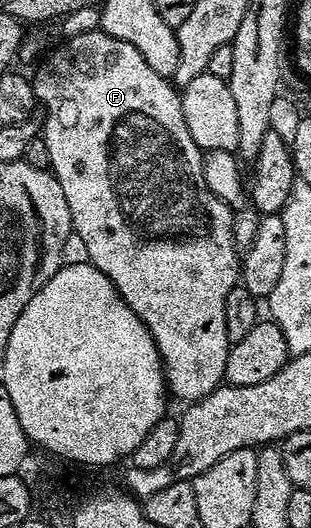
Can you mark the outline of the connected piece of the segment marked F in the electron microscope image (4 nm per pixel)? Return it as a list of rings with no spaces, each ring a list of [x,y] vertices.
[[[101,28],[81,32],[77,36],[66,39],[62,44],[64,46],[57,47],[51,55],[48,53],[34,67],[36,70],[35,74],[33,73],[38,105],[47,113],[44,118],[41,118],[41,136],[45,140],[45,148],[49,148],[51,161],[49,169],[61,184],[61,192],[65,192],[65,200],[69,203],[71,229],[74,234],[81,236],[81,240],[85,240],[85,248],[89,251],[89,262],[101,272],[105,272],[105,276],[109,276],[109,280],[115,285],[125,304],[129,304],[129,308],[137,312],[145,328],[149,328],[163,361],[163,377],[167,380],[168,391],[174,397],[176,394],[183,404],[190,404],[212,394],[224,381],[225,360],[232,344],[226,336],[225,300],[241,278],[241,258],[235,252],[230,227],[233,211],[221,200],[217,200],[217,196],[209,192],[209,184],[205,184],[203,151],[199,149],[193,136],[189,136],[180,91],[168,79],[157,76],[157,72],[149,68],[145,56],[141,56],[141,52],[133,48],[133,44],[119,46],[117,36],[109,36]]]

